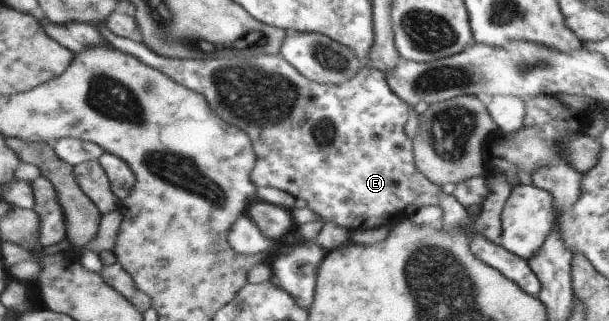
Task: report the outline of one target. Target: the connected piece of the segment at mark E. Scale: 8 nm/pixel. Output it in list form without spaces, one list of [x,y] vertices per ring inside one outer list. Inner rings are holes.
[[[107,21],[96,26],[111,47],[137,56],[173,81],[179,81],[181,85],[204,94],[211,109],[225,117],[225,121],[233,121],[234,126],[241,125],[239,128],[253,137],[252,145],[257,145],[257,169],[252,169],[252,172],[257,188],[270,187],[286,191],[295,199],[307,201],[308,207],[318,213],[322,221],[333,222],[353,232],[389,226],[393,221],[411,218],[426,205],[437,205],[442,209],[441,222],[445,230],[463,236],[467,248],[479,260],[505,274],[525,293],[537,297],[540,281],[531,271],[528,261],[477,233],[473,227],[472,212],[453,196],[444,196],[440,185],[429,181],[416,170],[411,157],[411,137],[405,135],[408,105],[389,89],[387,81],[376,69],[365,66],[353,79],[336,87],[335,84],[320,84],[306,78],[281,54],[255,58],[168,58],[155,53],[143,41],[137,43],[115,35],[107,27]]]

